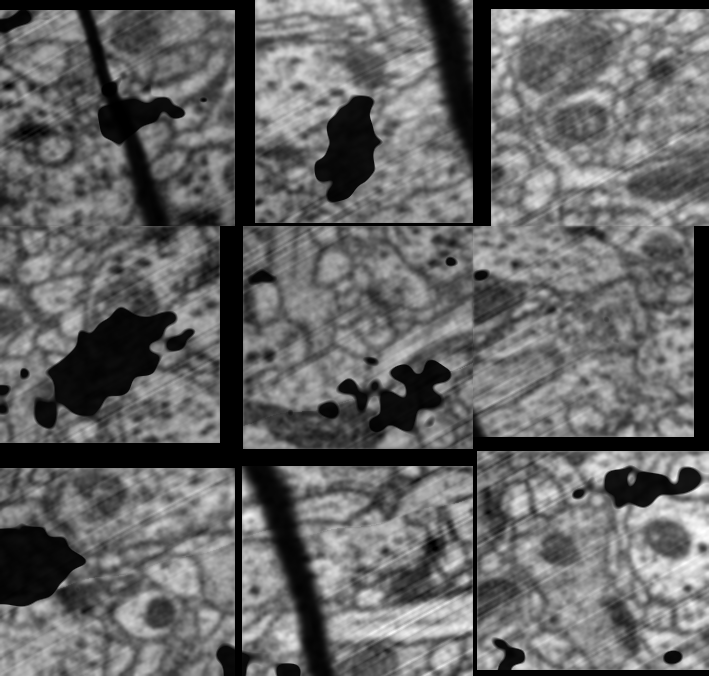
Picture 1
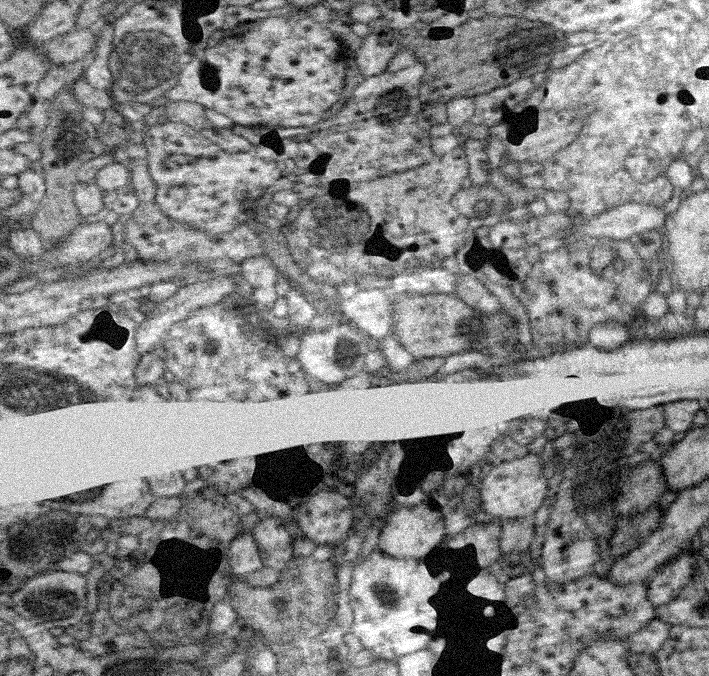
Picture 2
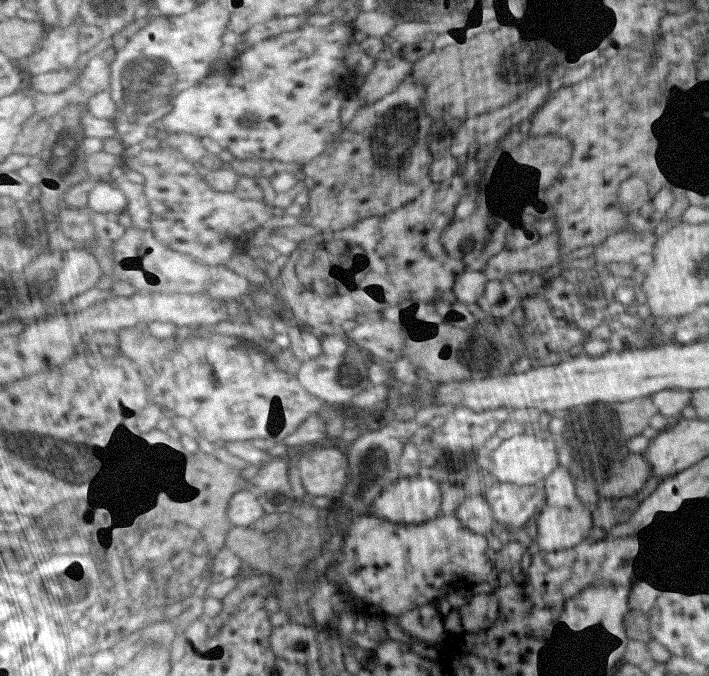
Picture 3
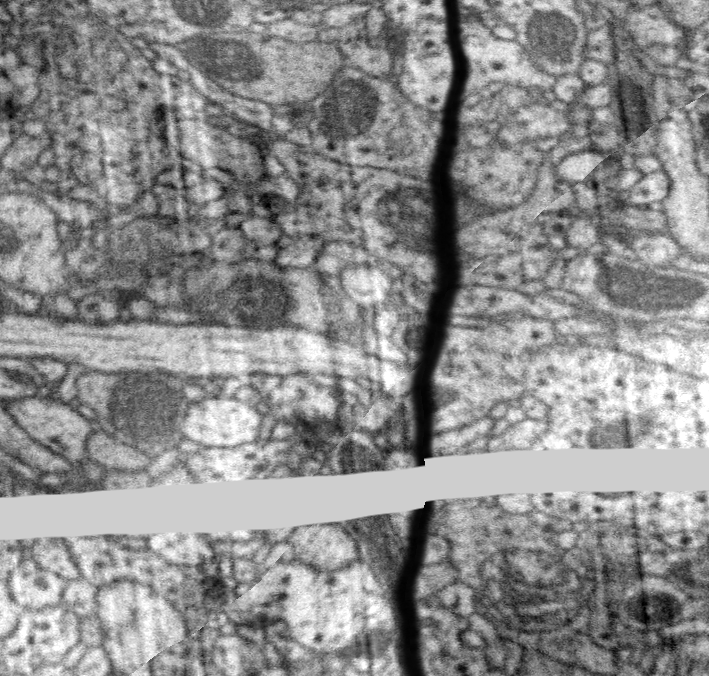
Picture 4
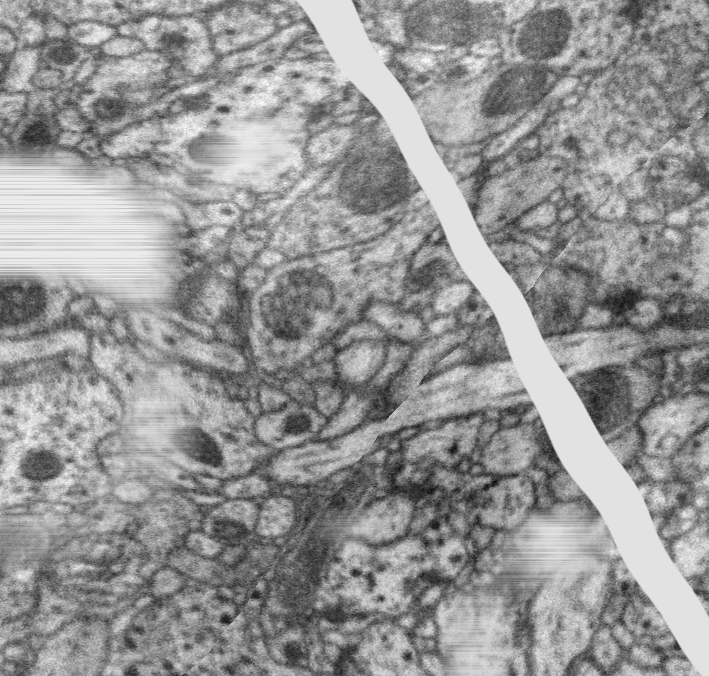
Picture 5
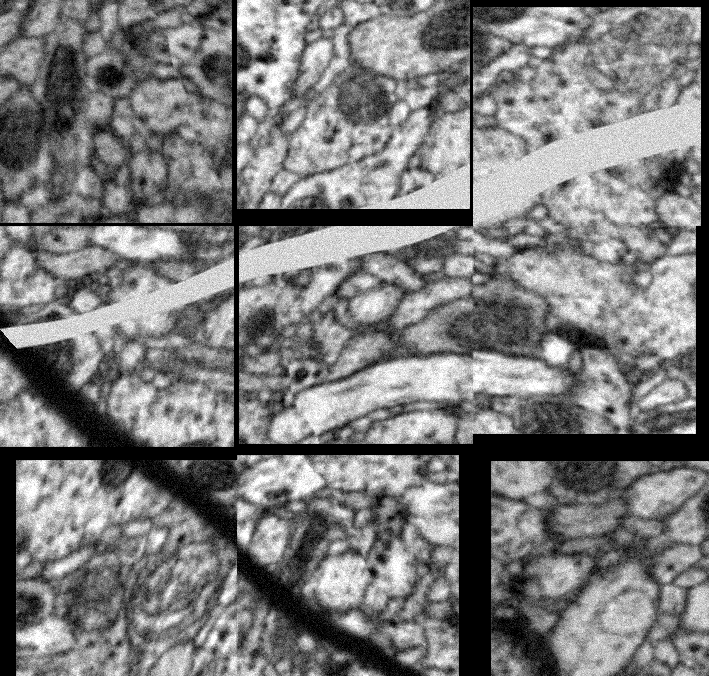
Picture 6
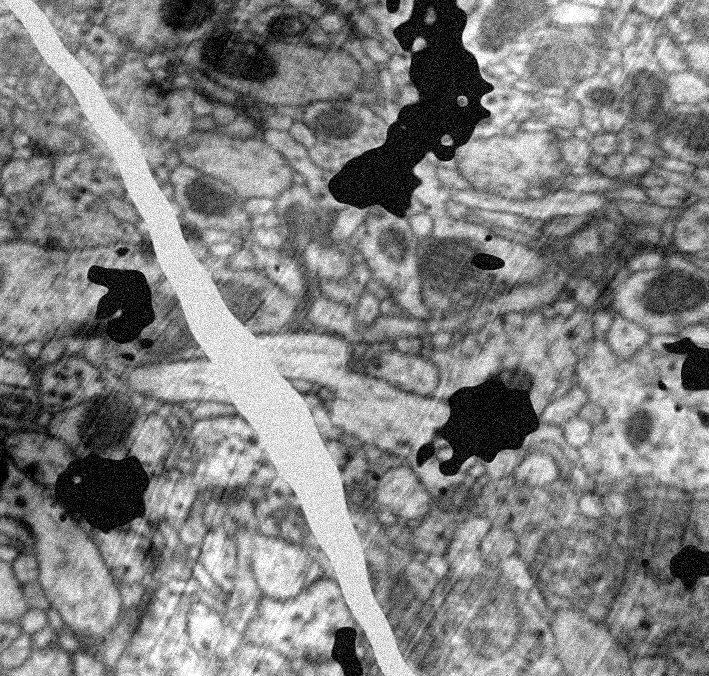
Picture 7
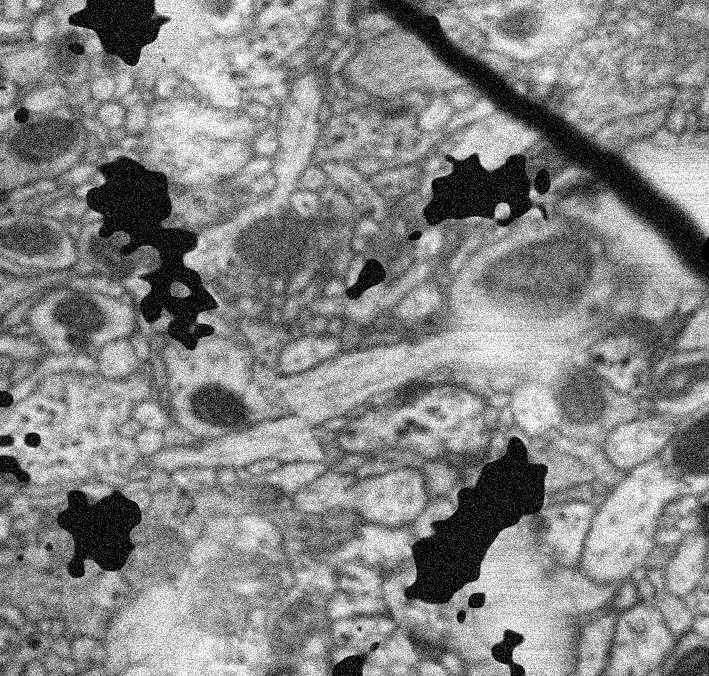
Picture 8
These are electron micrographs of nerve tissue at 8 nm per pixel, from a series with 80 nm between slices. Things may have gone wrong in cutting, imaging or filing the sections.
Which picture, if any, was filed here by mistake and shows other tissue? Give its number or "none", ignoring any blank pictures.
none

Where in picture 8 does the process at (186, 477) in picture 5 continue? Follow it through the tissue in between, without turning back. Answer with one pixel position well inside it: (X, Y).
(148, 414)

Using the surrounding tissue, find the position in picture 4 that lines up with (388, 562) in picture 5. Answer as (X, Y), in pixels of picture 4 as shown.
(323, 597)

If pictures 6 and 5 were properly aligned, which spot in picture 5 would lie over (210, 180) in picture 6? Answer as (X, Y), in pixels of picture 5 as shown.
(171, 186)

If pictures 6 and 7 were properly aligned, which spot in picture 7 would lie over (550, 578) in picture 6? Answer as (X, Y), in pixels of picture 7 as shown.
(125, 548)

